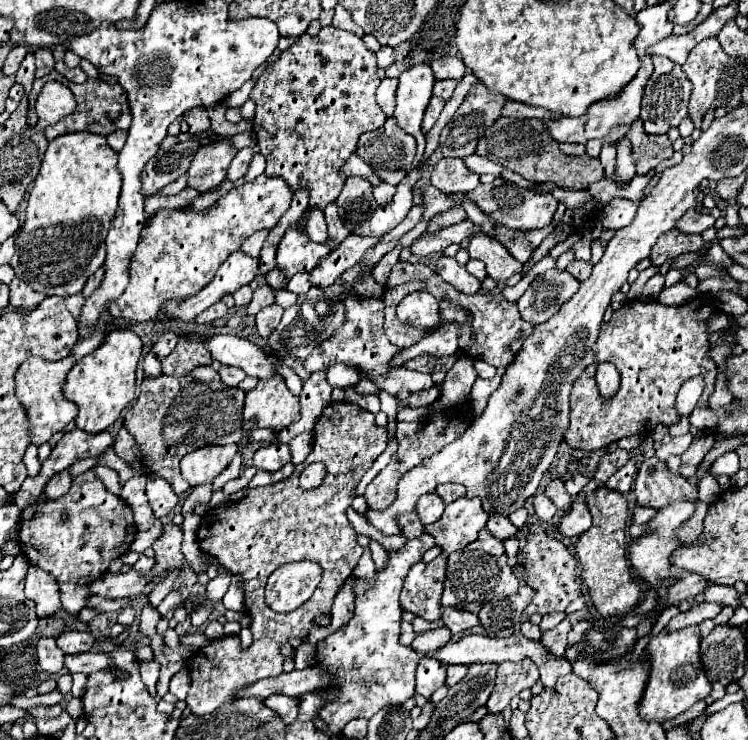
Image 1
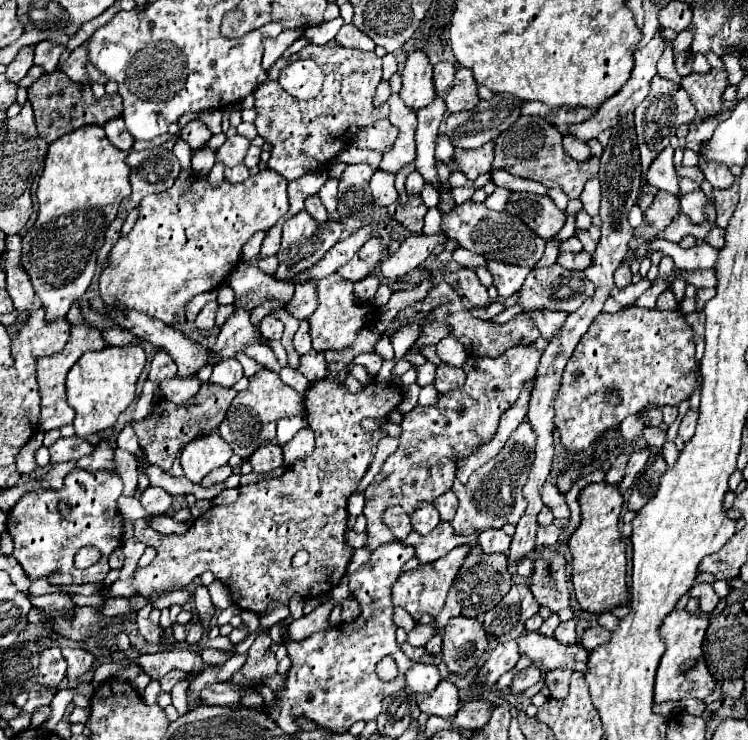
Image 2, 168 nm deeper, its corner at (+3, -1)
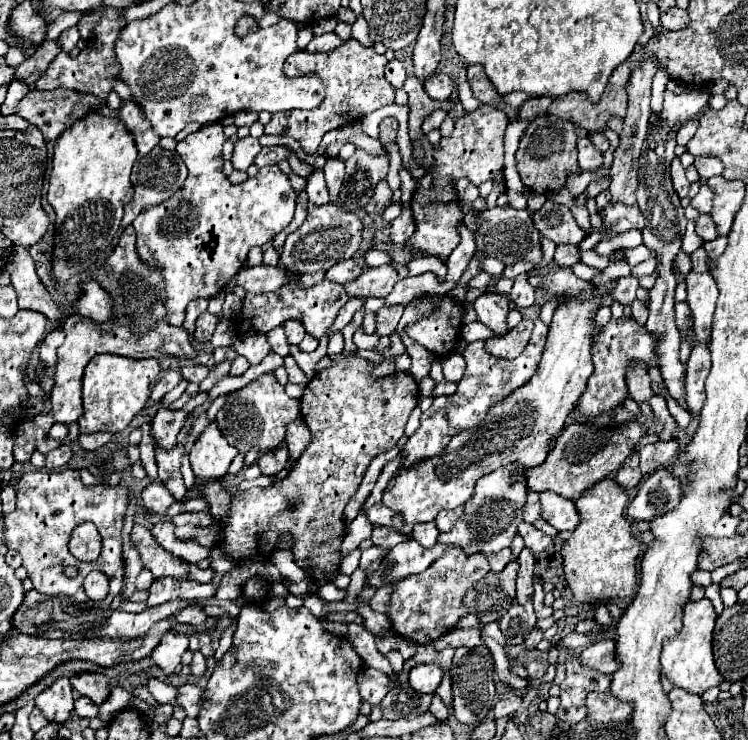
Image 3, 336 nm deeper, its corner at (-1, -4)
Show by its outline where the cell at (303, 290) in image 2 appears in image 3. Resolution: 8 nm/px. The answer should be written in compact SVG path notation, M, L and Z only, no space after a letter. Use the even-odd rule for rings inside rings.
M294 319L284 323L284 331L286 331L286 339L288 339L290 345L298 345L304 339L304 335L306 335L304 325L300 321L294 321Z

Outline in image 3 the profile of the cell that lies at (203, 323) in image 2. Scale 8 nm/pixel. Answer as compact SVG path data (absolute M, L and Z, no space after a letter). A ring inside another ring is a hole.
M206 311L206 313L202 313L202 315L198 317L198 321L196 321L194 339L196 339L196 341L202 341L202 343L204 343L204 341L210 341L210 339L212 339L212 335L214 335L216 325L218 325L218 317L210 315L208 311Z

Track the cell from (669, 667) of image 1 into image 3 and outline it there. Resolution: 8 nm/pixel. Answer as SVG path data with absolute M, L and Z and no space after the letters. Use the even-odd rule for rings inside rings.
M700 599L700 601L688 601L684 605L684 617L682 617L682 631L668 639L662 647L662 673L676 685L682 687L690 693L702 695L706 689L720 685L724 677L720 677L714 657L712 657L712 631L714 631L714 621L716 621L716 611L710 603L710 599Z

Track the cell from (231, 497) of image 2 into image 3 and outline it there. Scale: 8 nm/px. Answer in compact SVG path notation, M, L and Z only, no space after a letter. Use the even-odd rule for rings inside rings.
M186 497L182 503L184 503L184 513L190 513L190 511L208 511L206 501L202 501L198 497Z

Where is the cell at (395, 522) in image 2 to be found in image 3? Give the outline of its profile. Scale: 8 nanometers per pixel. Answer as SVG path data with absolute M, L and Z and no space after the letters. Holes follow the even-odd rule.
M374 503L374 505L366 511L366 515L368 515L370 523L374 523L374 525L384 525L384 527L388 527L388 529L396 529L396 527L402 525L402 519L400 519L392 509L388 509L388 507L382 505L382 503Z

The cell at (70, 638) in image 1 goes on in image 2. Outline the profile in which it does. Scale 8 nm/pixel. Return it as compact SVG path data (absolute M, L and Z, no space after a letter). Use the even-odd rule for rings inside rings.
M62 648L62 654L68 662L68 672L66 672L68 680L80 678L94 664L94 656L88 650L82 650L82 648Z

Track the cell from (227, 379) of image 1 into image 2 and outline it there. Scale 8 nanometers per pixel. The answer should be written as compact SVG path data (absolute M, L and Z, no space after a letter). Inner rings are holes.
M228 358L228 360L222 360L222 362L218 362L214 366L210 382L226 386L226 388L232 388L242 376L244 376L242 374L242 364L236 358Z

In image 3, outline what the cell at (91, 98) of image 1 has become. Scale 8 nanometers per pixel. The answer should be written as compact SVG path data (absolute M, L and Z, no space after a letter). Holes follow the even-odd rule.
M68 89L56 91L30 91L18 105L16 115L36 125L46 141L58 139L64 129L72 125L72 121L82 119L88 113L94 113L96 105L104 105L104 101L92 95L80 95Z

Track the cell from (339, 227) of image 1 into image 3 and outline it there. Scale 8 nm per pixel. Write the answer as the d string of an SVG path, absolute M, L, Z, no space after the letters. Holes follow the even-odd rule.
M328 159L324 165L324 175L326 175L326 183L328 183L328 191L332 197L336 197L340 193L340 185L344 181L344 161L342 159Z

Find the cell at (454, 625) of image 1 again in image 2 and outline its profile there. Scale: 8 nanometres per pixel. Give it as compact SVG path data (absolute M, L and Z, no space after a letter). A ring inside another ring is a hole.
M450 618L444 632L442 654L450 672L468 672L476 668L478 656L486 650L484 626L474 618Z

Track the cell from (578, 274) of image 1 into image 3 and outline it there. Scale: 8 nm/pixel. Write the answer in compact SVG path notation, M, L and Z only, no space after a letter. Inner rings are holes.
M556 245L554 261L556 261L560 267L572 267L574 263L580 261L578 247L576 247L576 245Z

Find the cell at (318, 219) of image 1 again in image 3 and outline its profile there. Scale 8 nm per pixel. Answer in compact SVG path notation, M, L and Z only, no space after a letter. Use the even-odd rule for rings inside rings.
M314 169L314 171L310 173L308 185L306 185L306 193L308 193L308 199L310 199L312 203L316 203L316 205L324 205L324 203L330 201L322 169Z

